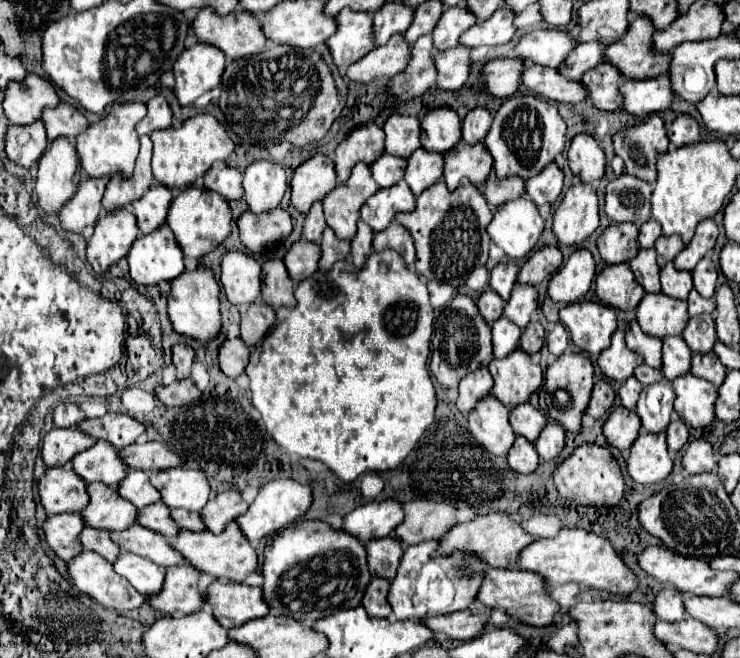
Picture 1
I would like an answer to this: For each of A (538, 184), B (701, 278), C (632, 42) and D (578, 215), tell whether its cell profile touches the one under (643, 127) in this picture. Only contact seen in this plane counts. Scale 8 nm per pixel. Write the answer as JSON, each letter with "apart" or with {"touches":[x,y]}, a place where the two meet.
{"A":"apart","B":"apart","C":"apart","D":"apart"}

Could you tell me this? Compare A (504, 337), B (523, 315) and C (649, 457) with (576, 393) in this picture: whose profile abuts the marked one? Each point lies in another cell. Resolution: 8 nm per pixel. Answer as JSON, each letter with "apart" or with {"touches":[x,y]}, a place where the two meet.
{"A":"apart","B":"apart","C":"apart"}

